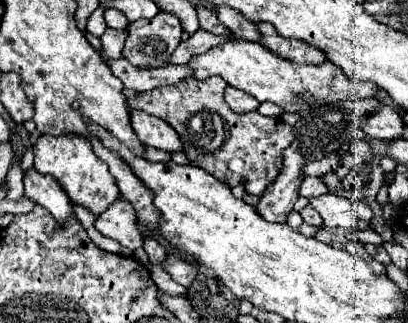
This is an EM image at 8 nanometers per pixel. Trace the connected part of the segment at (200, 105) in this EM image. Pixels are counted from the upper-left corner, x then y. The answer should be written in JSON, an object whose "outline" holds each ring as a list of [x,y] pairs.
{"outline":[[[210,77],[204,81],[186,79],[186,83],[176,83],[174,87],[156,87],[154,91],[144,91],[138,95],[128,97],[128,105],[134,109],[142,109],[150,115],[156,115],[170,123],[176,133],[182,139],[184,153],[190,159],[192,165],[198,165],[212,173],[216,179],[224,181],[230,187],[244,185],[248,193],[262,195],[264,189],[276,179],[276,175],[282,169],[282,151],[292,143],[292,127],[282,123],[282,119],[264,117],[258,111],[252,113],[234,113],[224,101],[224,79],[222,77]]]}

